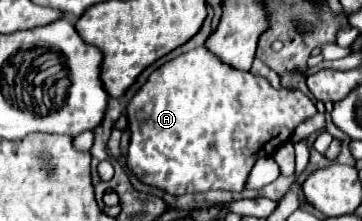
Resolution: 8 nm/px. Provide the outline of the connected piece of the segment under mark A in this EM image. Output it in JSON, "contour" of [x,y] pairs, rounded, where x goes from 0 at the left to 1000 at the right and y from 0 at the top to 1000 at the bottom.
{"contour":[[[544,213],[511,249],[494,249],[489,267],[456,285],[450,303],[428,312],[406,376],[367,430],[367,448],[356,457],[351,475],[351,538],[356,538],[356,584],[362,584],[362,638],[356,638],[356,674],[351,674],[351,747],[356,765],[406,837],[423,837],[423,846],[439,846],[472,882],[506,882],[506,873],[566,873],[566,864],[588,864],[588,855],[627,855],[627,864],[671,864],[677,855],[677,810],[682,810],[682,783],[693,774],[699,738],[715,719],[715,710],[743,710],[760,692],[760,674],[798,638],[804,602],[815,593],[815,575],[876,520],[876,484],[870,466],[837,430],[831,412],[798,412],[798,403],[760,403],[732,348],[721,339],[693,339],[693,321],[666,321],[666,312],[649,312],[627,285],[616,285],[599,249],[588,249],[583,231],[572,231],[566,213]]]}

